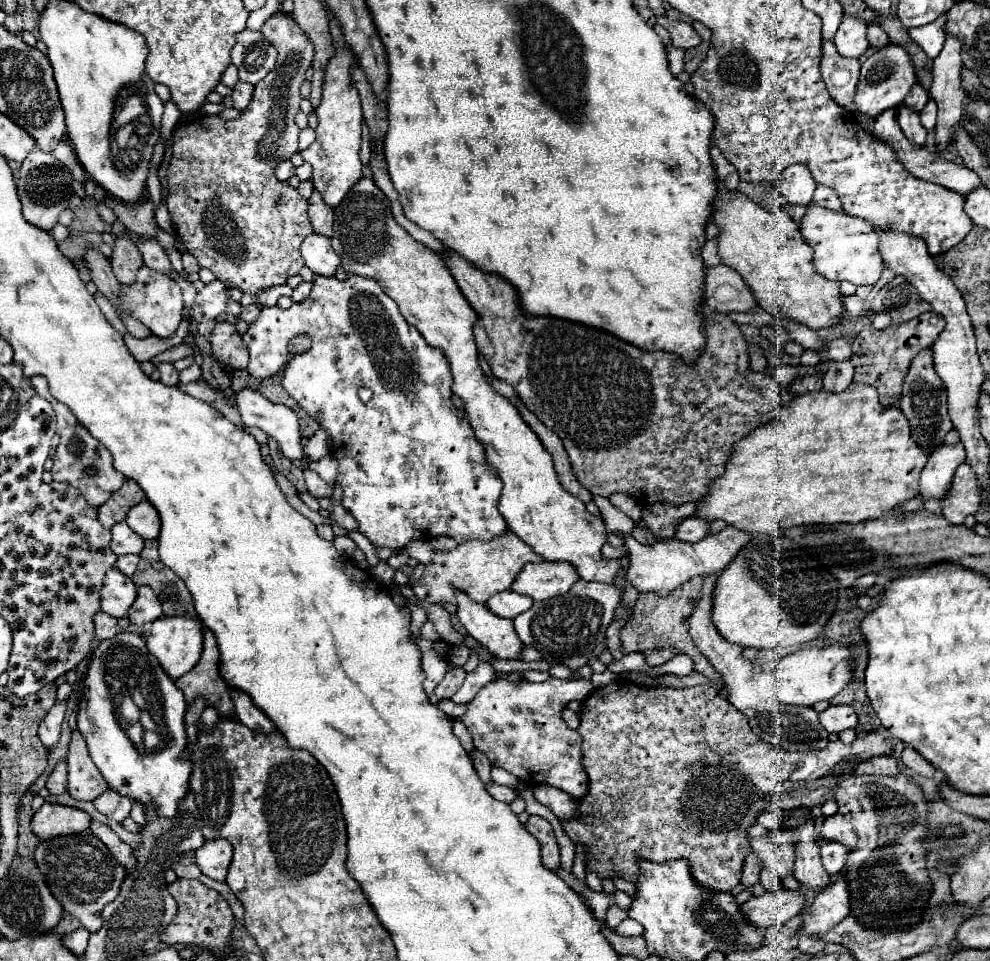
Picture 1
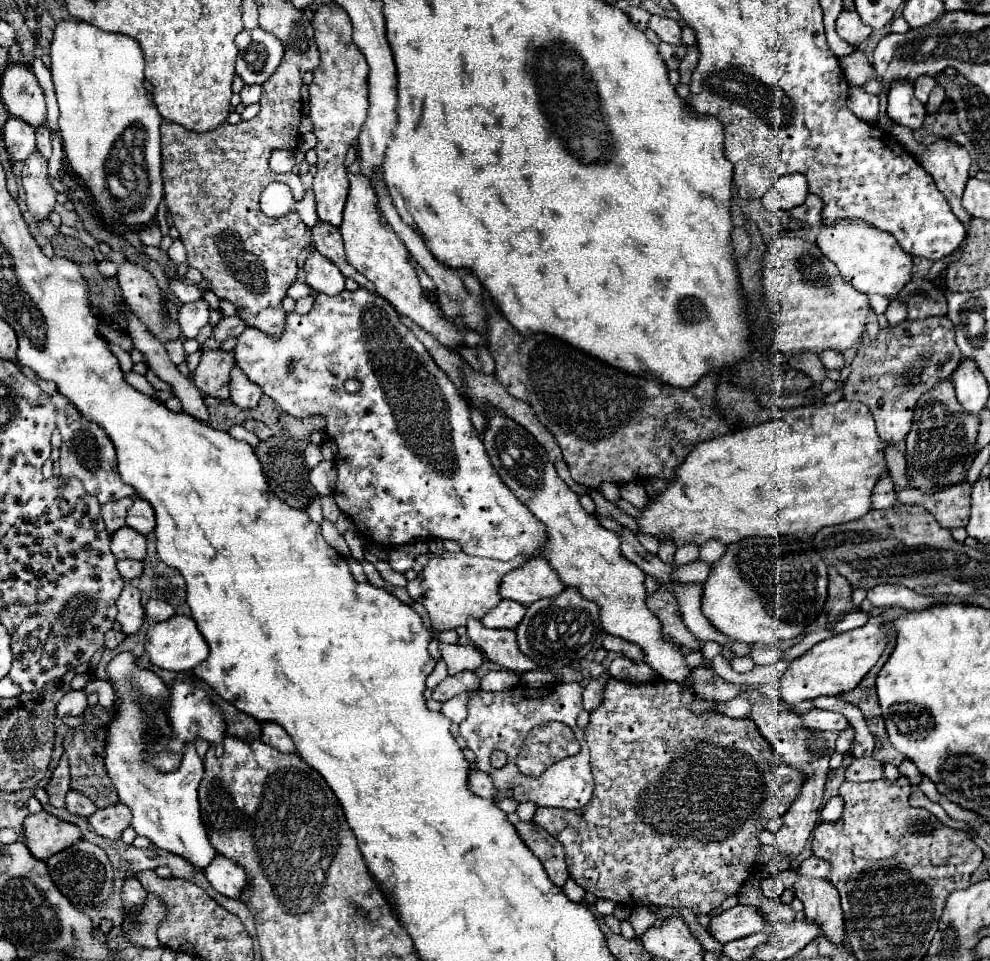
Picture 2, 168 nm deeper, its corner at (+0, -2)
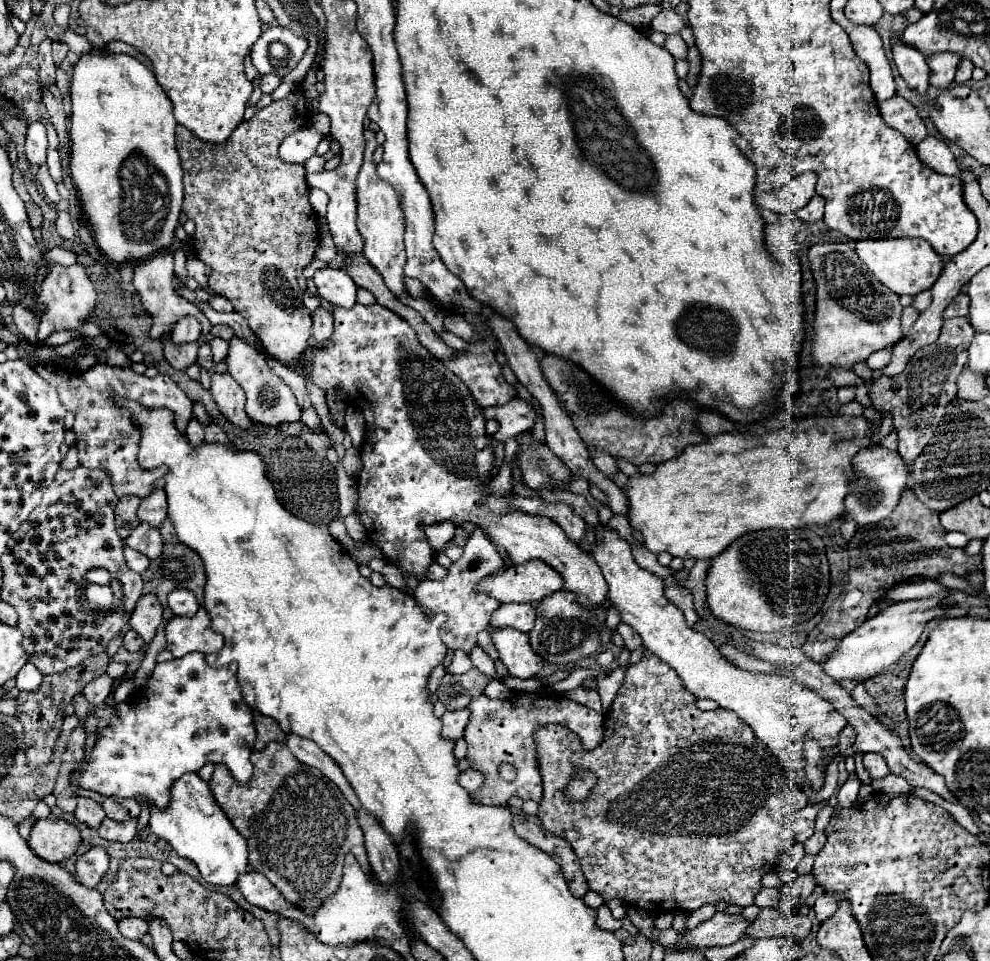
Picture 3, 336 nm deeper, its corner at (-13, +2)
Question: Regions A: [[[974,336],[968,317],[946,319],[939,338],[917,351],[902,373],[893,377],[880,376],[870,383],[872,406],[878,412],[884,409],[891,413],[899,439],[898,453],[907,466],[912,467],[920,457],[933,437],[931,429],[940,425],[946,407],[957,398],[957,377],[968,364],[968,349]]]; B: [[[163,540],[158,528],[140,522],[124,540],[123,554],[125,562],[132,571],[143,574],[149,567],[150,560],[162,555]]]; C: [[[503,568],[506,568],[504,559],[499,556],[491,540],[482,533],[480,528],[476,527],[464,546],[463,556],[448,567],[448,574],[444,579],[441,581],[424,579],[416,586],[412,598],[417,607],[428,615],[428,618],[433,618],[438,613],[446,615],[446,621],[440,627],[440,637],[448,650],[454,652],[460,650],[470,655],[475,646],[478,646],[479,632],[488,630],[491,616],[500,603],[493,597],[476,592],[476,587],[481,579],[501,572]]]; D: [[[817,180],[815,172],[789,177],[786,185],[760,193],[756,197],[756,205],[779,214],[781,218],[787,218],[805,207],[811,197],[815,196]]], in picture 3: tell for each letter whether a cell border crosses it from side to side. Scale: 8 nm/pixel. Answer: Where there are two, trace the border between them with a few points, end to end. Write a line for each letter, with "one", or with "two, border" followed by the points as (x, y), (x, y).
A: one
B: two, border (124, 546), (133, 548), (150, 559)
C: one
D: one

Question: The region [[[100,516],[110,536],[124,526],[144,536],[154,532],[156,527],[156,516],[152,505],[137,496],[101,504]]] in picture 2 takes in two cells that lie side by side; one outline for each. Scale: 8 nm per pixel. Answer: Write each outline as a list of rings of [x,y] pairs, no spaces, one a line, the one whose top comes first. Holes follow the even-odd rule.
[[[135,496],[117,499],[106,504],[101,504],[100,516],[104,520],[106,532],[112,536],[115,531],[126,526],[128,509],[134,504]]]
[[[137,496],[131,509],[128,509],[125,521],[126,526],[144,536],[154,532],[156,527],[156,516],[152,505]]]

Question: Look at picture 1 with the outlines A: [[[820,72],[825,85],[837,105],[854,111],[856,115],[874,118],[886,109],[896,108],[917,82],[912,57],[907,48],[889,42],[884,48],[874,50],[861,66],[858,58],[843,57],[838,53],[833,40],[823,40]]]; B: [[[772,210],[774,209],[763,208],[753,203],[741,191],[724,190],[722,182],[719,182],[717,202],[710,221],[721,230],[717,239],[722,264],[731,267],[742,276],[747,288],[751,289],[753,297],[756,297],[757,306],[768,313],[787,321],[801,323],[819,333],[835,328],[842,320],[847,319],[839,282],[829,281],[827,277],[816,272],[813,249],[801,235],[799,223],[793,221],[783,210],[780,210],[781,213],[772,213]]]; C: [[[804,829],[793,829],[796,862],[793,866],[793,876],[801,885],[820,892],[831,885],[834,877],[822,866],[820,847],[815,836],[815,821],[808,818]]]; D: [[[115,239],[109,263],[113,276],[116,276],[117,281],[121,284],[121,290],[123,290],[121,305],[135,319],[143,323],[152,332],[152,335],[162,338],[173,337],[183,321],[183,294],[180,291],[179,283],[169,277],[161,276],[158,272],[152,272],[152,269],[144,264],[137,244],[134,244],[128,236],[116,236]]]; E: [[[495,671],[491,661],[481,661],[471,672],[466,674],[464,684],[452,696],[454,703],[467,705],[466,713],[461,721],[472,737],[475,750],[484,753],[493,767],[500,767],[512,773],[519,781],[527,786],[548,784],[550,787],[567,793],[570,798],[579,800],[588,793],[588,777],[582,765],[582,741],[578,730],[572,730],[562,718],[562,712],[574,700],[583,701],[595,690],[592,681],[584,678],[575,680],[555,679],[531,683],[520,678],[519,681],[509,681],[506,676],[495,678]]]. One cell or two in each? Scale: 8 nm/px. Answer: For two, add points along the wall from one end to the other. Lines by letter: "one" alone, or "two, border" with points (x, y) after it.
A: two, border (861, 66), (852, 100), (855, 108)
B: one
C: one
D: two, border (144, 265), (138, 270), (135, 280), (130, 285), (121, 285)
E: two, border (494, 678), (480, 690), (467, 704)

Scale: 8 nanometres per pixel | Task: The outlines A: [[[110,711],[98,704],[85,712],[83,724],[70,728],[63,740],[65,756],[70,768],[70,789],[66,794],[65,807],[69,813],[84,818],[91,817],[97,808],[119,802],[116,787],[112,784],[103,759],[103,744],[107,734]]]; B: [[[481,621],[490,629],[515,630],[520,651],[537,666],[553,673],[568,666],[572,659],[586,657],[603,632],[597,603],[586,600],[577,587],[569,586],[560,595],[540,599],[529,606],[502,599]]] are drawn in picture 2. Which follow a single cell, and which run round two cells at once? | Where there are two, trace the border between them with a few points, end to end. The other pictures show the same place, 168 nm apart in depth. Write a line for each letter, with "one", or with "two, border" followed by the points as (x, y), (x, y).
A: two, border (70, 789), (75, 789), (85, 794), (97, 807)
B: two, border (527, 606), (522, 618), (515, 630)

